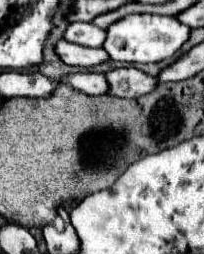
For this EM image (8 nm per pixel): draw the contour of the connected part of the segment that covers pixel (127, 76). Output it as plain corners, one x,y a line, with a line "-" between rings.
114,69
106,73
108,85
110,85
110,95
124,97
124,99
138,99
144,93
150,93
156,89
158,79
152,75
146,75
140,69

